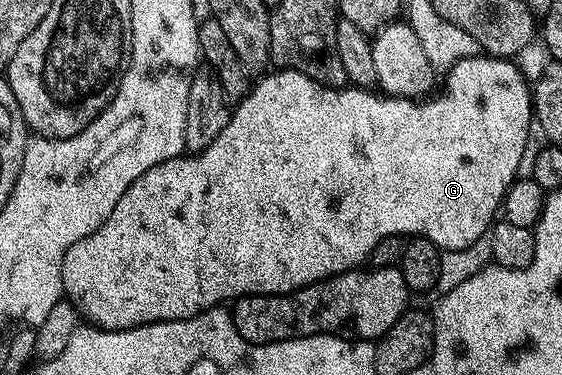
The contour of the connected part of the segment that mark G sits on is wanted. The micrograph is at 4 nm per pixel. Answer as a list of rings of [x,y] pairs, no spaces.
[[[490,56],[466,58],[446,71],[444,78],[447,79],[444,82],[442,79],[438,93],[422,100],[393,98],[371,88],[350,84],[342,88],[325,86],[317,79],[290,68],[276,69],[276,74],[264,73],[260,77],[264,78],[256,81],[232,109],[229,124],[221,128],[217,140],[213,140],[209,148],[194,156],[170,158],[149,168],[149,172],[133,180],[125,196],[117,200],[117,208],[113,208],[97,232],[77,240],[77,244],[69,247],[61,268],[66,301],[72,302],[80,315],[100,330],[128,330],[154,322],[192,318],[249,294],[291,294],[303,286],[312,286],[315,282],[332,278],[334,274],[362,267],[370,259],[373,248],[377,248],[377,244],[386,238],[427,238],[440,251],[469,248],[490,231],[507,190],[516,182],[533,121],[533,86],[515,64],[506,58]]]

